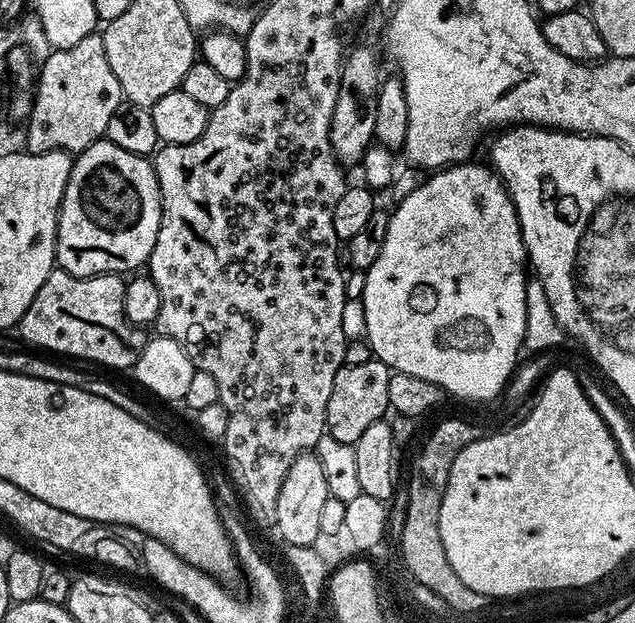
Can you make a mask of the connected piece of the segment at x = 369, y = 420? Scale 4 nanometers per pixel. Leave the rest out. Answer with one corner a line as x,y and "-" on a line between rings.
374,358
363,360
360,364
351,363
344,363
343,368
337,370
337,378
333,378
333,394
329,394
325,432
337,438
337,442
355,445
361,434
365,434
366,428
388,415
386,412
391,408
389,378
393,373
386,364

